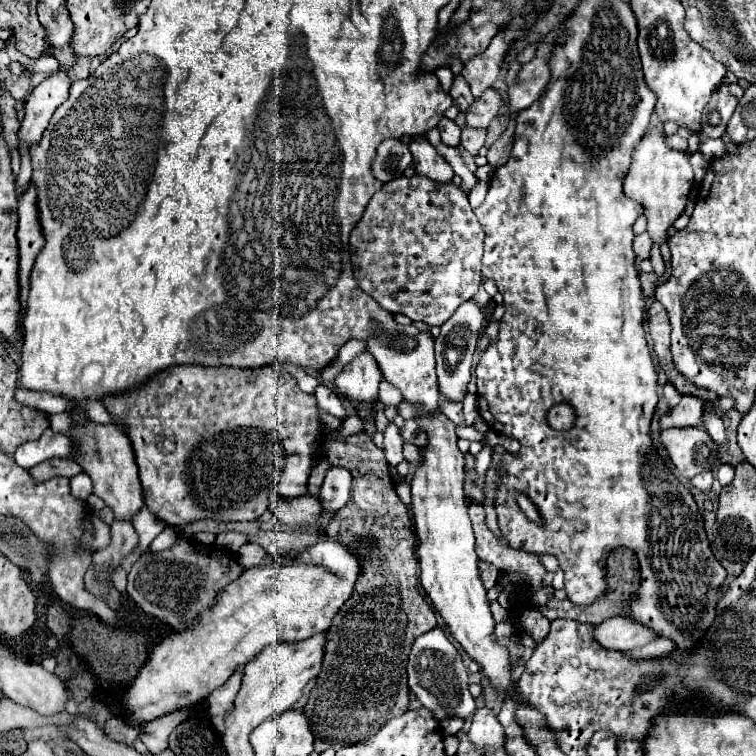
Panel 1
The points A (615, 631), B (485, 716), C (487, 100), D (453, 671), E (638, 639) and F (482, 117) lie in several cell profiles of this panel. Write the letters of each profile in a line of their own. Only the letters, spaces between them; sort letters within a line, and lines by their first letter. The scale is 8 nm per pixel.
A E
B
C F
D

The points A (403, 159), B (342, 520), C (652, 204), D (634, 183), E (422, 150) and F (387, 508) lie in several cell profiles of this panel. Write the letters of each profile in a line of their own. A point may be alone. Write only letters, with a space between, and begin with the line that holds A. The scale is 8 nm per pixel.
A
B F
C D
E

